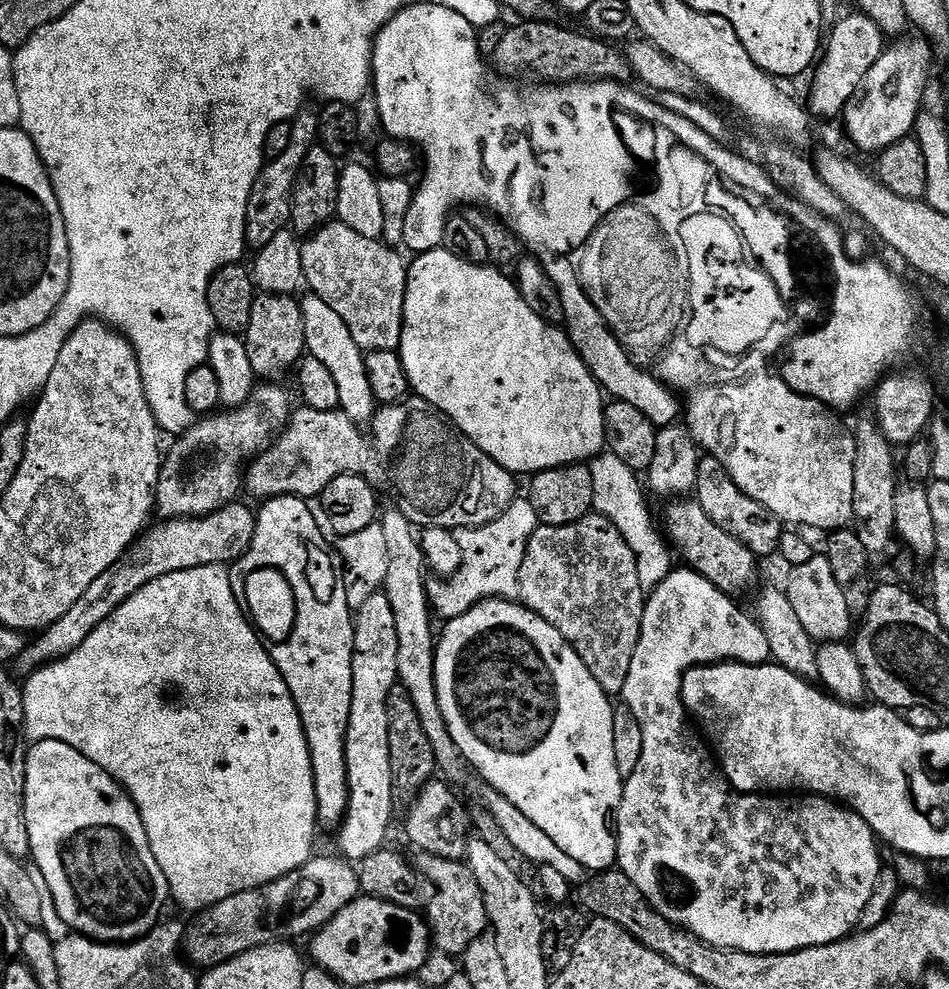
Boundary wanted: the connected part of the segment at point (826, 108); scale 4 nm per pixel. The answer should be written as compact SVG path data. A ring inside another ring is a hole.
M852 10L849 16L843 16L835 21L837 24L833 26L832 33L829 36L827 33L822 55L814 68L812 93L806 101L813 117L825 116L826 119L832 120L836 116L837 119L852 101L854 94L863 86L864 80L870 74L870 66L878 62L886 47L884 32L865 12Z

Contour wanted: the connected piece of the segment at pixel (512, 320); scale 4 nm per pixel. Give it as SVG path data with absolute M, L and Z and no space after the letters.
M443 246L421 251L417 256L420 257L408 264L404 325L398 349L400 361L408 375L411 391L419 399L434 405L442 415L447 416L462 435L470 438L470 442L474 442L474 446L478 446L478 450L482 450L487 456L494 458L494 462L498 462L498 466L502 466L507 472L519 474L521 477L524 475L524 478L531 477L542 470L588 462L603 453L606 448L604 443L606 396L600 383L592 376L591 367L573 346L567 331L563 327L547 324L542 318L538 318L538 314L534 314L534 310L530 310L530 306L526 306L526 298L522 298L522 294L516 288L515 279L501 269L488 264L471 264L458 258Z

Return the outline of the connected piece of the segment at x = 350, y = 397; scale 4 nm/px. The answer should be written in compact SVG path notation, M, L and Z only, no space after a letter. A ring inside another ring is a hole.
M308 294L300 300L302 310L302 326L306 330L306 342L304 343L307 355L318 358L330 370L334 383L338 386L339 411L344 412L355 424L364 426L371 421L378 410L374 394L370 390L370 378L366 378L366 366L364 365L365 351L354 342L350 335L350 329L346 322L338 318L337 312L328 303L322 302L322 298Z

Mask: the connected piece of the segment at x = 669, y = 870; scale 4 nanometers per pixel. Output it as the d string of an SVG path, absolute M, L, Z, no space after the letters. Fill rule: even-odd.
M680 566L671 571L669 576L645 599L642 630L638 638L638 646L634 646L634 659L630 661L630 674L626 677L626 686L622 693L622 704L633 712L634 718L641 724L642 756L634 772L624 780L622 802L619 810L616 811L614 827L618 868L645 896L649 906L658 914L662 914L662 918L666 918L677 928L685 928L686 931L693 932L700 940L713 944L715 948L729 948L755 956L797 952L803 948L821 948L843 940L857 931L863 911L867 908L870 896L874 894L874 884L882 867L881 845L871 826L858 813L837 801L811 794L749 794L736 791L725 778L713 749L706 743L705 737L690 723L690 717L684 708L684 700L680 696L684 673L703 664L725 662L767 664L772 660L770 642L766 642L766 634L760 628L760 621L749 613L748 617L732 600L735 599L729 593L714 586L702 574L693 572L687 566Z

